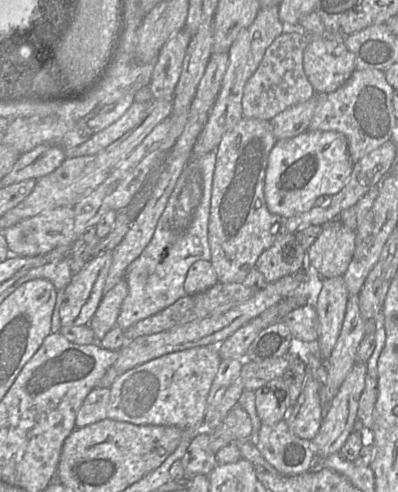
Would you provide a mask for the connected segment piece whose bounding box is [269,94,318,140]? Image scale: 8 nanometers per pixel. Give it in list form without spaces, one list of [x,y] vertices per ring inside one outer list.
[[[317,94],[305,102],[288,107],[269,120],[276,140],[293,138],[308,130],[317,102]]]

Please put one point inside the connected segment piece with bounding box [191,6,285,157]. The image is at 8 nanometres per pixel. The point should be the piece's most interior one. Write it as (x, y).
(246, 52)

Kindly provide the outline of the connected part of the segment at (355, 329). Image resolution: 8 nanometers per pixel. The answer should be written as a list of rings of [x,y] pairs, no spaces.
[[[359,295],[349,296],[339,337],[326,360],[327,382],[321,389],[321,403],[325,408],[330,405],[357,361],[357,350],[366,334],[365,324],[359,308]]]

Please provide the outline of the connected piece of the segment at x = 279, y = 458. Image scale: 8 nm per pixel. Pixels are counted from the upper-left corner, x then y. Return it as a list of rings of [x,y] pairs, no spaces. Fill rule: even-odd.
[[[286,420],[274,425],[262,424],[256,446],[263,457],[283,475],[298,475],[314,468],[312,440],[296,436]]]

